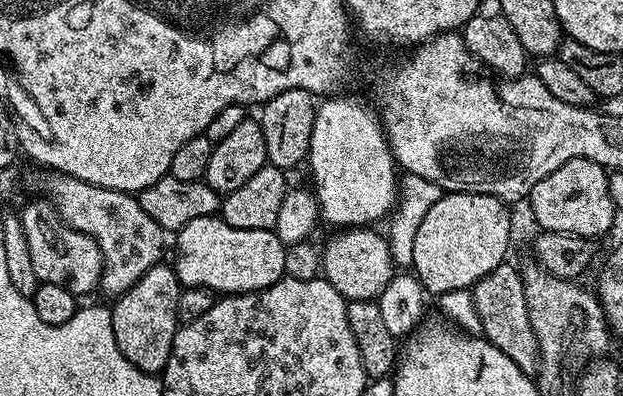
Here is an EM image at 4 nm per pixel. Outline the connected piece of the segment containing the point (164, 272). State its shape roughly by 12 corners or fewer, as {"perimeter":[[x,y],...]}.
{"perimeter":[[173,265],[153,266],[112,306],[120,352],[161,375],[183,292]]}

